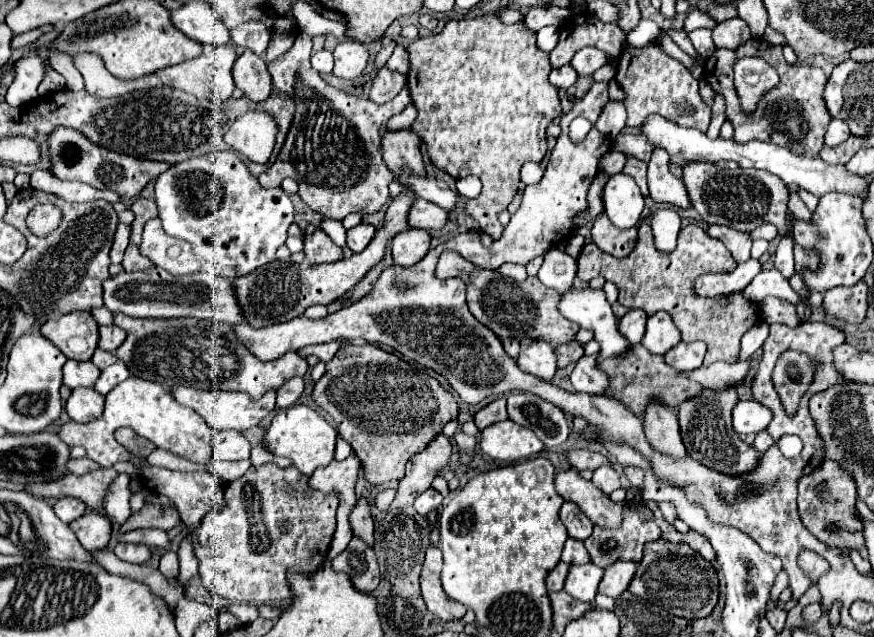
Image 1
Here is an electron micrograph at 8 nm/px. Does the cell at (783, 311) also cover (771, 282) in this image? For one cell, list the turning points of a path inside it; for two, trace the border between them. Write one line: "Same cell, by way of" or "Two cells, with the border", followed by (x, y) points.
Two cells, with the border (758, 304), (760, 301), (762, 301), (762, 299), (771, 296), (779, 297), (780, 299), (785, 299), (786, 301), (791, 301), (792, 303), (796, 304)

